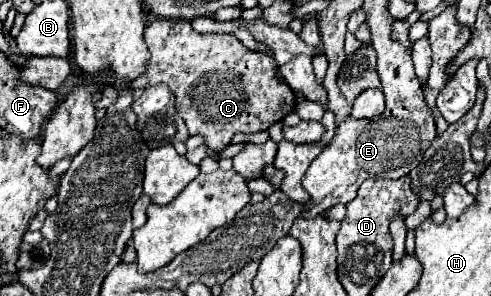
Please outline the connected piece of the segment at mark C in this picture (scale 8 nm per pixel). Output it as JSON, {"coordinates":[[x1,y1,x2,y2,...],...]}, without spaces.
{"coordinates":[[159,18,145,28,145,44,151,52,149,70,133,82,133,88,149,88,161,82,167,84,175,94,175,108,185,120,189,134,203,136,207,140,207,146,215,152,231,146,235,134,253,134,267,130,271,124,281,122,289,112,295,110,293,90,275,78,275,58,261,52,251,52,231,34,199,34,193,32,189,22,171,22]]}

